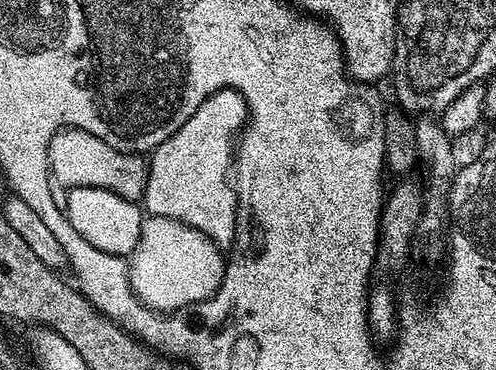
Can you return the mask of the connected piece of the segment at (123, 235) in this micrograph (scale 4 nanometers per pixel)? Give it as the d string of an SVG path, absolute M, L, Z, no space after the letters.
M92 186L71 190L64 213L73 228L97 248L100 254L122 258L130 257L135 250L145 217L140 205L132 199L123 198L111 190Z

